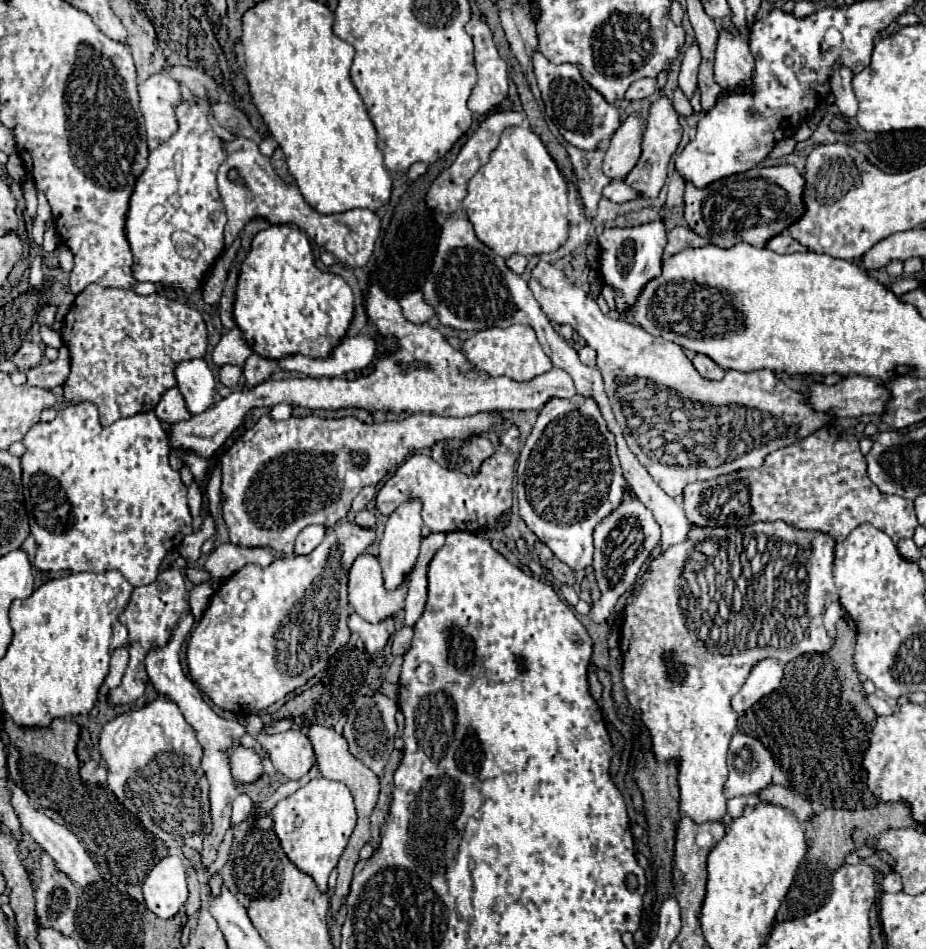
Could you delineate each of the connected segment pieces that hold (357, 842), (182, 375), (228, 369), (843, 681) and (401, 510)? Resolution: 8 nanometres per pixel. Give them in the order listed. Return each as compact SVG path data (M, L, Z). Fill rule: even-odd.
M311 724L309 726L309 740L315 748L315 754L317 754L317 766L319 766L319 772L321 776L329 778L329 780L337 780L337 782L343 782L347 784L347 788L351 790L353 798L355 798L355 806L357 806L357 826L349 838L349 844L337 864L337 872L339 872L339 878L337 878L337 886L335 886L335 896L331 898L331 908L333 910L339 910L341 906L341 900L347 896L349 892L349 884L351 884L351 878L353 878L353 868L355 864L359 862L359 850L369 842L369 816L371 816L371 810L375 808L377 804L377 796L379 796L379 778L373 770L369 770L359 758L355 758L351 752L349 752L349 744L345 740L343 734L335 732L333 728L329 726L319 726L319 724Z
M203 358L179 362L175 368L175 378L191 414L199 414L213 406L215 380Z
M227 364L227 366L223 366L223 368L219 370L219 380L221 380L221 384L223 384L223 386L229 386L229 388L235 388L235 386L237 386L239 376L241 376L239 366Z
M845 620L837 622L837 638L829 652L825 654L803 654L795 660L791 660L785 666L785 678L781 686L771 692L769 696L761 698L745 716L739 718L739 732L747 736L755 736L763 742L765 748L773 754L775 764L785 772L789 784L793 790L803 794L811 802L821 802L823 806L829 806L829 802L835 808L849 808L849 810L861 810L875 802L875 796L869 792L863 770L863 754L869 746L871 730L877 722L875 710L867 704L863 682L859 680L853 652L855 652L855 630L847 626Z
M411 498L407 502L403 502L389 518L385 524L385 534L381 538L379 544L379 562L383 568L383 578L385 578L385 588L393 590L403 582L403 576L409 574L417 562L419 556L419 544L421 544L421 528L423 528L423 520L421 520L421 500L419 498Z

